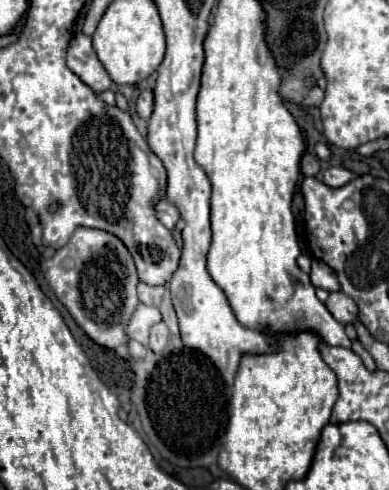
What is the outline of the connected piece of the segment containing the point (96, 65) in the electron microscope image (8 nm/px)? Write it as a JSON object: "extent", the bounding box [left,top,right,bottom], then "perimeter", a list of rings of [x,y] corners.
{"extent":[66,33,112,95],"perimeter":[[[84,33],[74,35],[74,39],[68,45],[68,57],[66,65],[70,71],[74,71],[80,81],[84,81],[96,95],[108,91],[112,87],[112,81],[108,79],[108,73],[104,67],[100,67],[100,61],[96,59],[96,53],[92,51],[92,39]]]}

